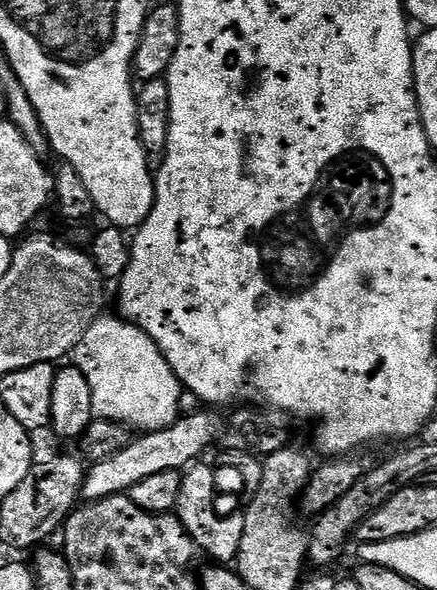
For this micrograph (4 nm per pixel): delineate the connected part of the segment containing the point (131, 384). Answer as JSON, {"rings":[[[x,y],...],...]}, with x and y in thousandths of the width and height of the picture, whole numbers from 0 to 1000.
{"rings":[[[275,537],[220,541],[208,551],[208,558],[199,558],[199,564],[190,564],[176,586],[167,590],[162,615],[199,639],[199,653],[208,653],[208,686],[220,708],[281,717],[297,727],[316,724],[311,729],[330,734],[371,731],[375,724],[394,724],[396,715],[410,707],[419,668],[414,647],[405,642],[387,614],[378,610],[378,600],[368,597],[368,590],[355,585],[355,578],[341,566],[311,554],[307,547]]]}

